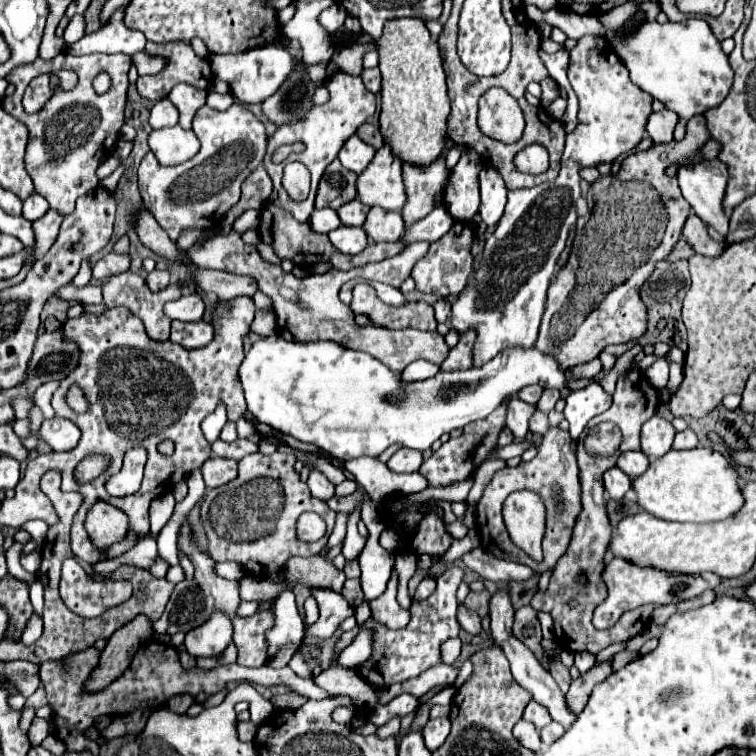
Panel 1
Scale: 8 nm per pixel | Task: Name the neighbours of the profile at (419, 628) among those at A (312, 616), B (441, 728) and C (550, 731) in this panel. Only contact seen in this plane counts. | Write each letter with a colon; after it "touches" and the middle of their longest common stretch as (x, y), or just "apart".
A: apart
B: apart
C: apart

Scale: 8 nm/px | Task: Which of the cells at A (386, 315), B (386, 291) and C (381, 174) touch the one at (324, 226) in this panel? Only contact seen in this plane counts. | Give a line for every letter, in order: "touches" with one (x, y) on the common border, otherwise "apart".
A: apart
B: apart
C: apart

